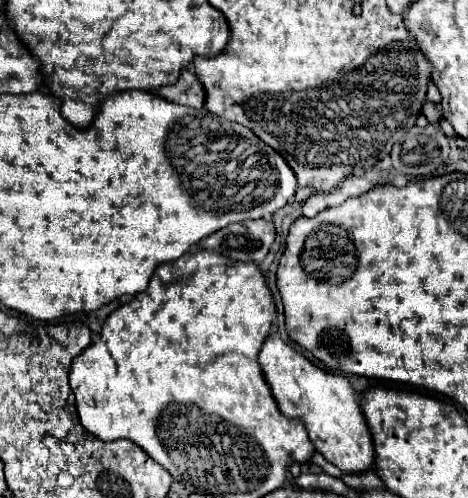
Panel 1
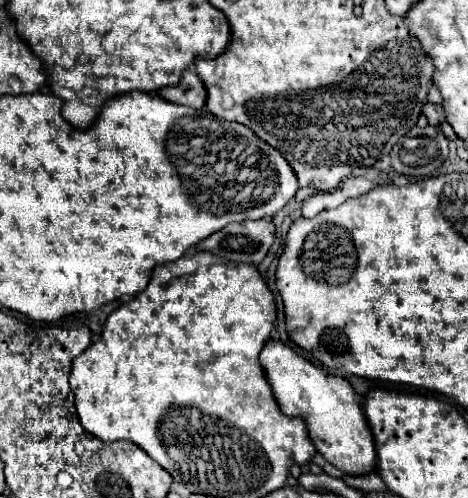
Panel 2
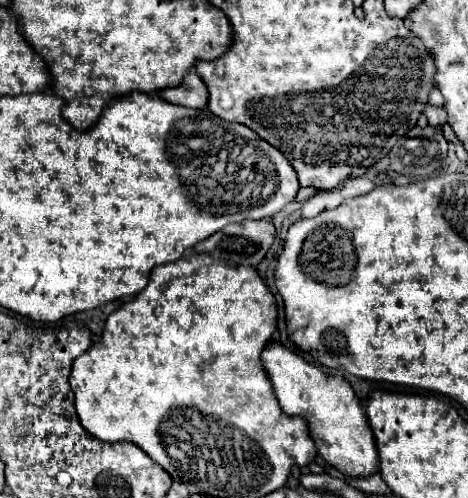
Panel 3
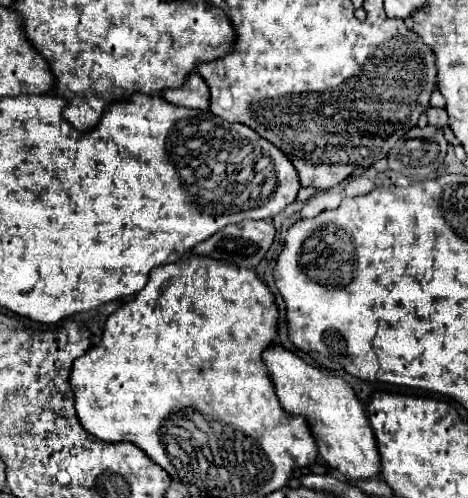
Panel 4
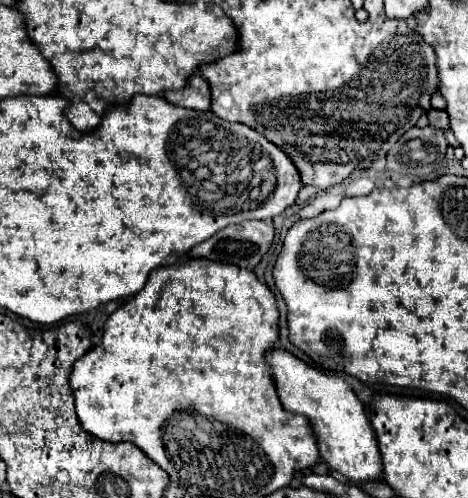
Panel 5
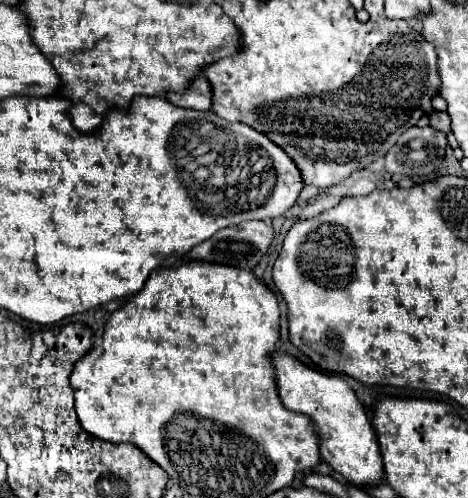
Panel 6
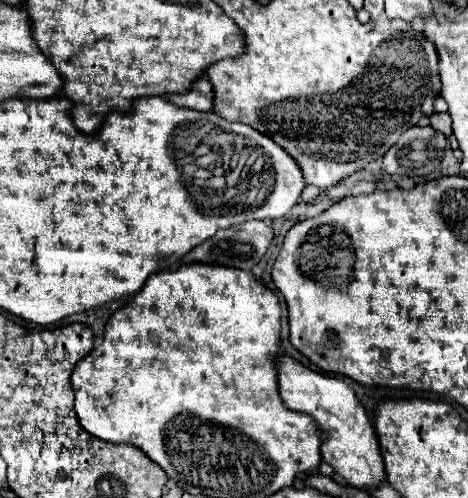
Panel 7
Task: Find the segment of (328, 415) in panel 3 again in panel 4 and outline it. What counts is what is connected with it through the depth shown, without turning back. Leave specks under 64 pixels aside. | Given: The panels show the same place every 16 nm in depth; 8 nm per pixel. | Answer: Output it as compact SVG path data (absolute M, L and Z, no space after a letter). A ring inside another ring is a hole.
M280 346L268 348L264 352L264 360L270 368L280 404L286 408L286 412L300 414L310 422L320 458L352 482L380 476L380 454L376 436L370 428L362 402L356 398L348 382L342 376L306 364L302 358Z

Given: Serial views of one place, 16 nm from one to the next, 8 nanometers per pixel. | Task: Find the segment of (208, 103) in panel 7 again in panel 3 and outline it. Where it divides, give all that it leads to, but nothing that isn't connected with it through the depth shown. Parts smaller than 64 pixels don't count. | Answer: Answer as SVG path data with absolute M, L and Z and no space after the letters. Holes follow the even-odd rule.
M194 70L188 72L182 84L184 86L180 86L180 88L168 88L168 90L160 92L160 96L164 96L168 102L174 102L180 106L204 110L208 104L208 88L206 88L206 84L202 84L198 74Z

